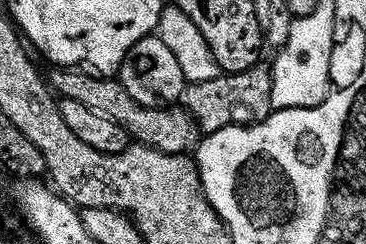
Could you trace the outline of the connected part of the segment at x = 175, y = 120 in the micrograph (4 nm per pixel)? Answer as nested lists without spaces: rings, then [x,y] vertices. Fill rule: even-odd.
[[[59,65],[53,66],[51,70],[52,72],[47,72],[46,79],[57,96],[79,101],[81,105],[86,105],[86,109],[94,109],[94,113],[99,113],[101,117],[110,117],[110,121],[122,125],[122,129],[126,129],[129,140],[135,141],[137,144],[153,147],[162,153],[178,155],[191,152],[202,138],[200,128],[192,120],[192,114],[184,110],[183,106],[147,107],[138,105],[138,101],[134,101],[134,97],[130,97],[130,93],[126,93],[119,78],[101,77],[99,74],[89,73],[84,69]]]

